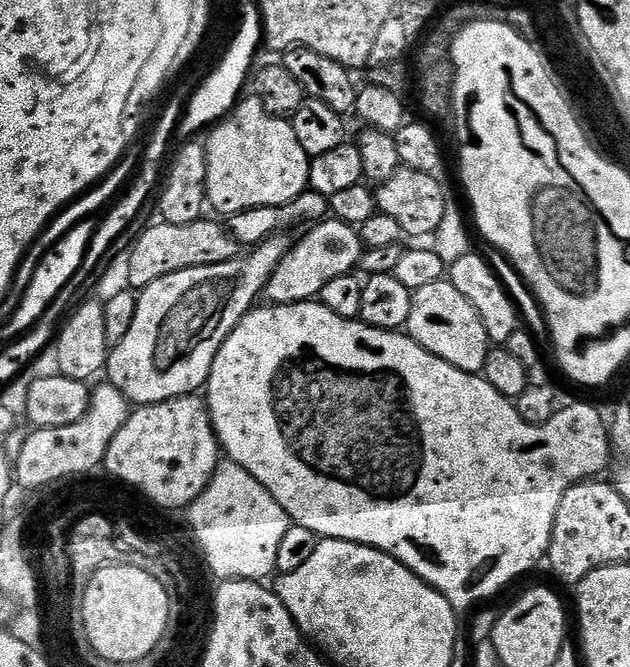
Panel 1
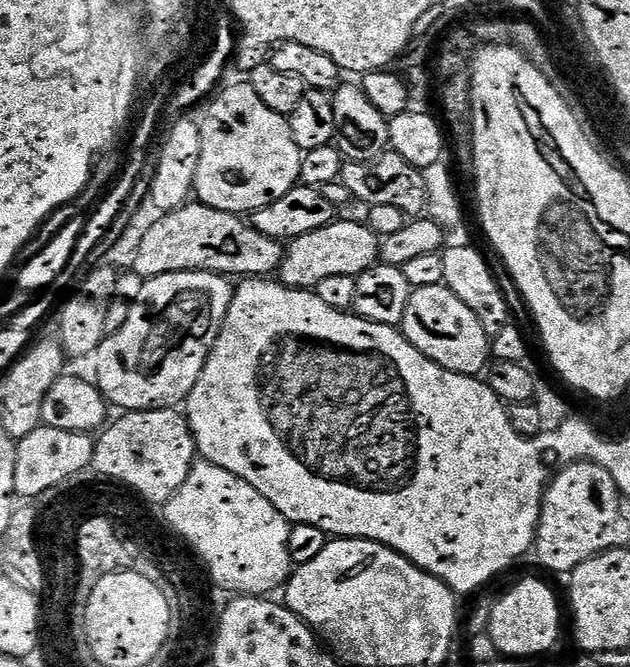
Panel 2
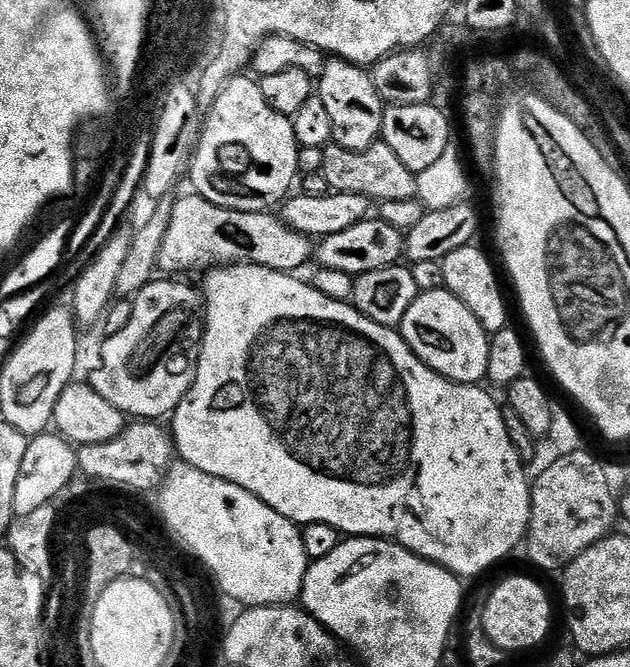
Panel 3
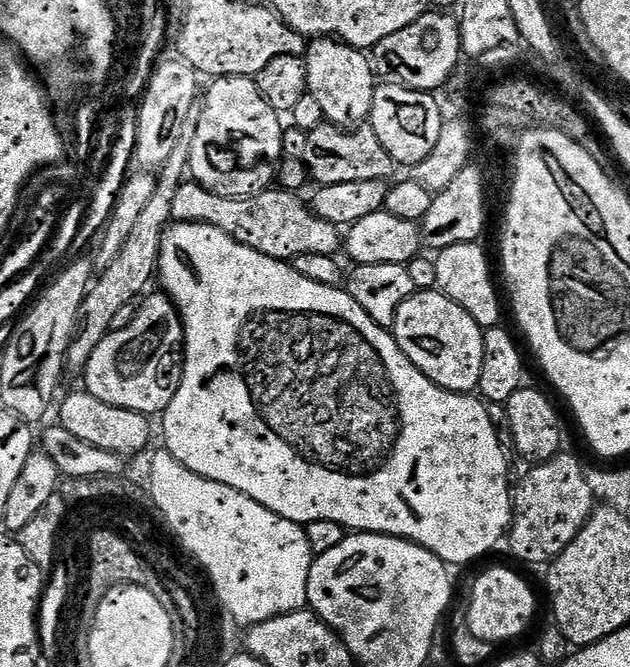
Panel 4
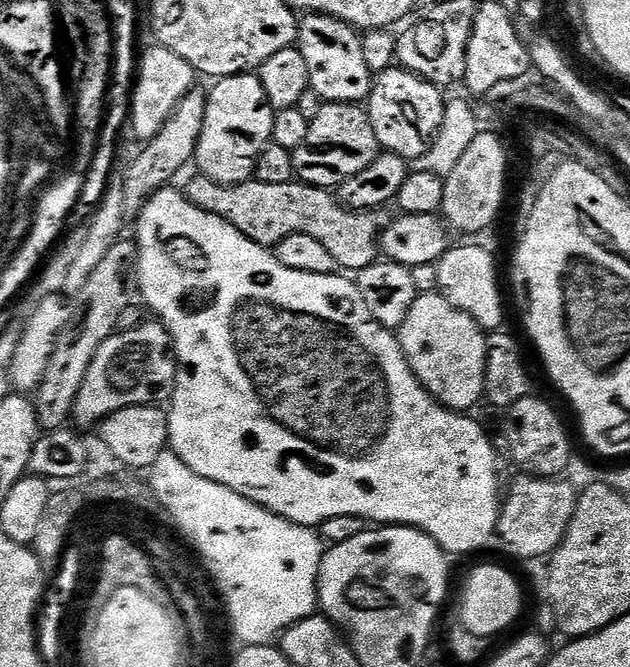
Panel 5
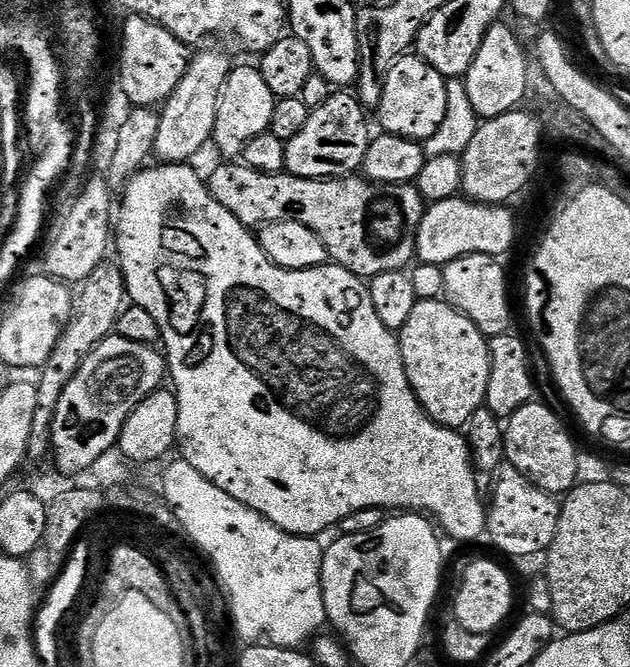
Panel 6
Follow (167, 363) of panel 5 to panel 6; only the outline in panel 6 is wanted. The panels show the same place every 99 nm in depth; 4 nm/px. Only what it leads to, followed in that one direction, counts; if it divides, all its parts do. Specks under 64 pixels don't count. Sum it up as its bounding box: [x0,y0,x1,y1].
[50,334,166,474]

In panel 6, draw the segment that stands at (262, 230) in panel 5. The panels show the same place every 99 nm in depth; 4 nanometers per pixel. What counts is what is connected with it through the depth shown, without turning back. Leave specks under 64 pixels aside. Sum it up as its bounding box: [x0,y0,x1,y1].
[207,162,426,278]

